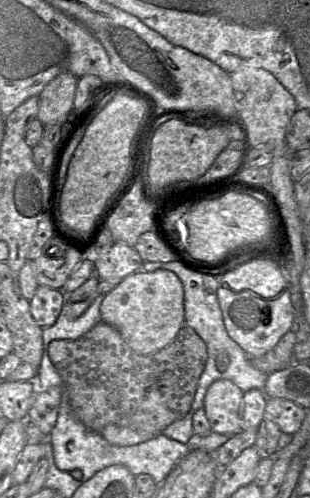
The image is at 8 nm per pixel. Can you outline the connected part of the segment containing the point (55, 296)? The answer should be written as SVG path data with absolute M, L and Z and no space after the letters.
M39 285L29 301L31 315L42 328L50 327L55 324L65 301L66 294L62 290Z

